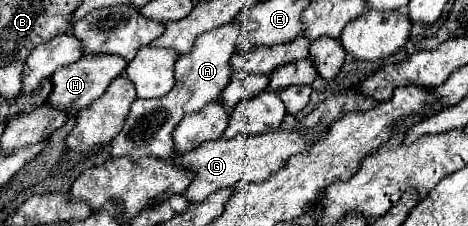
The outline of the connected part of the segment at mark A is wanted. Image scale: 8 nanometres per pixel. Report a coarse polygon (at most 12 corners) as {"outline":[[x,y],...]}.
{"outline":[[240,17],[202,33],[176,85],[136,99],[112,157],[168,159],[172,131],[218,99],[242,41]]}

